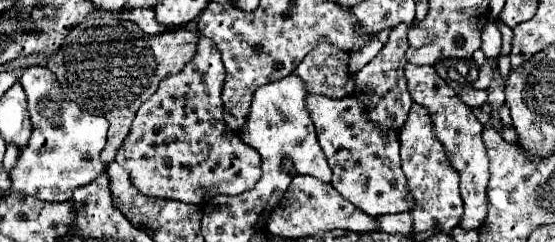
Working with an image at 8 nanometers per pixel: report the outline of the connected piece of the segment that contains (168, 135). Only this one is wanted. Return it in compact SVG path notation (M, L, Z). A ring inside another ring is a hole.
M200 36L196 54L184 66L184 70L180 74L164 78L156 94L152 94L152 98L148 98L140 106L132 122L132 128L122 144L122 150L116 154L116 162L124 170L128 170L130 182L138 188L140 194L148 198L168 198L168 200L182 200L188 204L206 204L218 194L234 196L256 186L256 182L260 180L262 160L252 146L244 144L236 132L224 126L222 100L220 100L222 84L224 84L224 66L220 50L210 38Z

